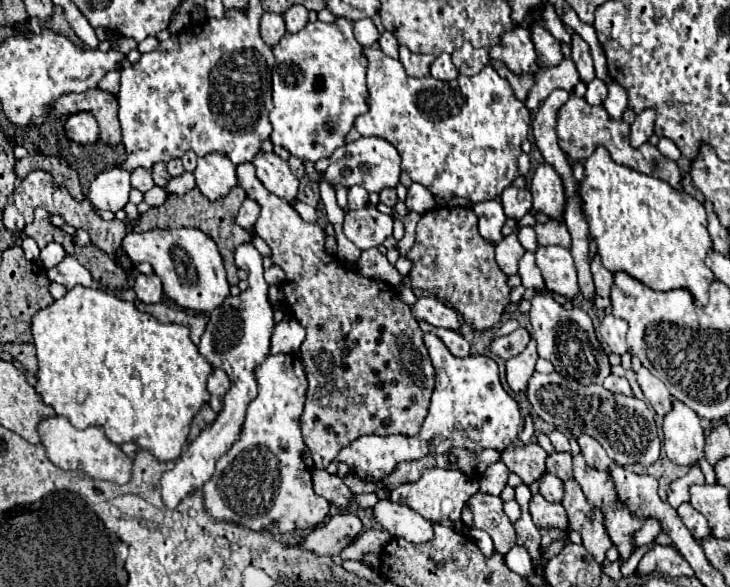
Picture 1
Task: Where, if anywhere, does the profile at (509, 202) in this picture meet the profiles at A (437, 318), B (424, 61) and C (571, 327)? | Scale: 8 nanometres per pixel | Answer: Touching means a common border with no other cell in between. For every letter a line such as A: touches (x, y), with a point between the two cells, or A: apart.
A: apart
B: apart
C: apart

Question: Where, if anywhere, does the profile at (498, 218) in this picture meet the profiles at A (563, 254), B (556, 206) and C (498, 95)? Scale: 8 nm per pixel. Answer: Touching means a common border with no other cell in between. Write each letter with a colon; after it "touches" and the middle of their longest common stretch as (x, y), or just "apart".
A: apart
B: apart
C: touches (483, 201)

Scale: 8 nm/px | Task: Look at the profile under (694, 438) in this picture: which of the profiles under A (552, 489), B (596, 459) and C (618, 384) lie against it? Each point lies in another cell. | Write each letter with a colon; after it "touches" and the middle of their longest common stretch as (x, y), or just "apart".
A: apart
B: apart
C: apart

